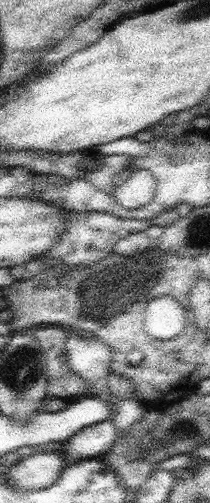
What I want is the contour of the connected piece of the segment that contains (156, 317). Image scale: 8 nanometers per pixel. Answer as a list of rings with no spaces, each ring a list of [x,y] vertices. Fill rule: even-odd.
[[[169,295],[149,301],[144,315],[144,327],[148,335],[160,340],[169,340],[180,335],[188,319],[185,307]]]

